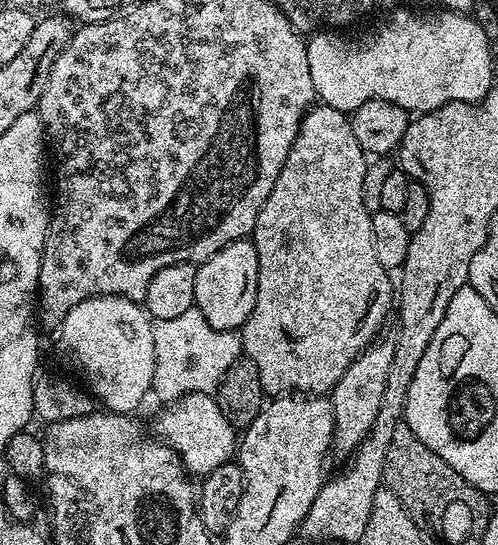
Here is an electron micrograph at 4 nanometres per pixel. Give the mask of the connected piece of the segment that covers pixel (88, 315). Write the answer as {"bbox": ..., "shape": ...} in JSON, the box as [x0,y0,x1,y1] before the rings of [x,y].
{"bbox":[59,296,155,414],"shape":[[[92,296],[90,300],[84,300],[74,306],[72,310],[65,315],[65,319],[61,321],[59,325],[59,333],[61,332],[61,352],[69,359],[69,364],[73,368],[77,368],[79,375],[85,379],[84,387],[88,389],[90,393],[98,401],[102,400],[104,407],[111,412],[120,412],[122,414],[136,413],[136,408],[140,406],[145,400],[145,395],[150,395],[153,386],[153,375],[155,374],[155,342],[153,341],[153,325],[154,321],[151,319],[148,312],[138,301],[128,300],[122,296]]]}

